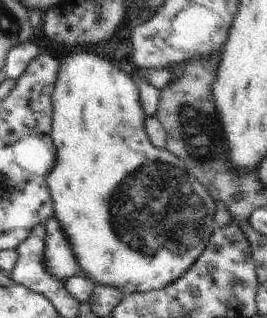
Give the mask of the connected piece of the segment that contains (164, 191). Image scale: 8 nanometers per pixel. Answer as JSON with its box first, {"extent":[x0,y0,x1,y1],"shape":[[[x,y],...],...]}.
{"extent":[46,50,218,296],"shape":[[[73,50],[73,54],[69,54],[65,60],[60,62],[60,71],[52,94],[52,105],[54,113],[49,134],[56,146],[57,156],[55,166],[46,181],[53,199],[54,218],[60,222],[60,227],[69,241],[72,253],[76,256],[80,268],[79,273],[90,278],[96,285],[118,288],[127,296],[133,293],[156,291],[181,278],[182,274],[193,266],[193,263],[205,250],[210,236],[218,229],[214,219],[216,202],[210,190],[205,185],[199,184],[199,180],[187,172],[187,166],[181,158],[173,156],[173,153],[166,148],[160,149],[153,146],[149,140],[145,128],[147,115],[139,101],[135,74],[129,75],[109,62],[109,59],[95,56],[91,52]]]}

